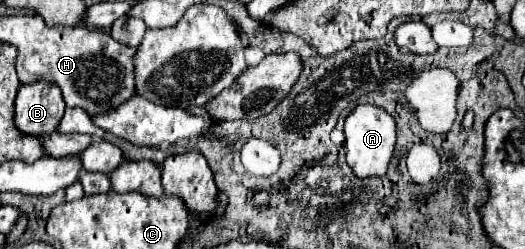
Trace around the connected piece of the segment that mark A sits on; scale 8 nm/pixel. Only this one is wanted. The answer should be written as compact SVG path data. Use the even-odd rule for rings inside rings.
M359 104L345 120L345 136L347 136L345 140L347 164L353 168L355 176L375 178L387 174L387 166L395 150L395 120L391 114L371 104Z

